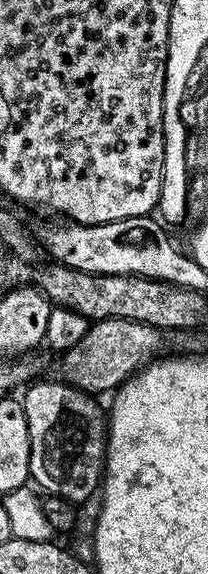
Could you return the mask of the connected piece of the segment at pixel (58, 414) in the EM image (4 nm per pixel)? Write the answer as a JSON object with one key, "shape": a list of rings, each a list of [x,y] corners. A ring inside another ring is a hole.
{"shape":[[[33,382],[23,392],[25,395],[22,395],[26,425],[30,433],[28,474],[31,482],[48,495],[57,495],[77,505],[87,504],[88,499],[101,490],[106,474],[105,412],[100,412],[100,407],[96,404],[99,402],[93,396],[70,386],[69,383],[40,382]]]}

